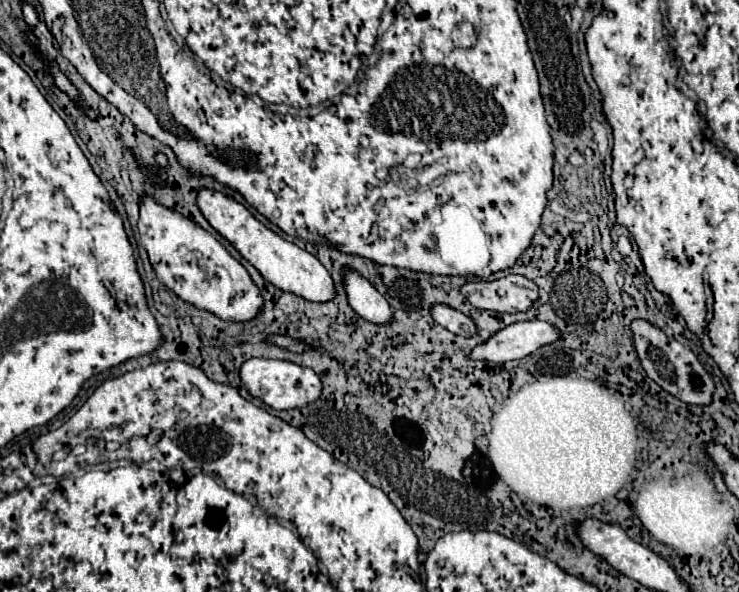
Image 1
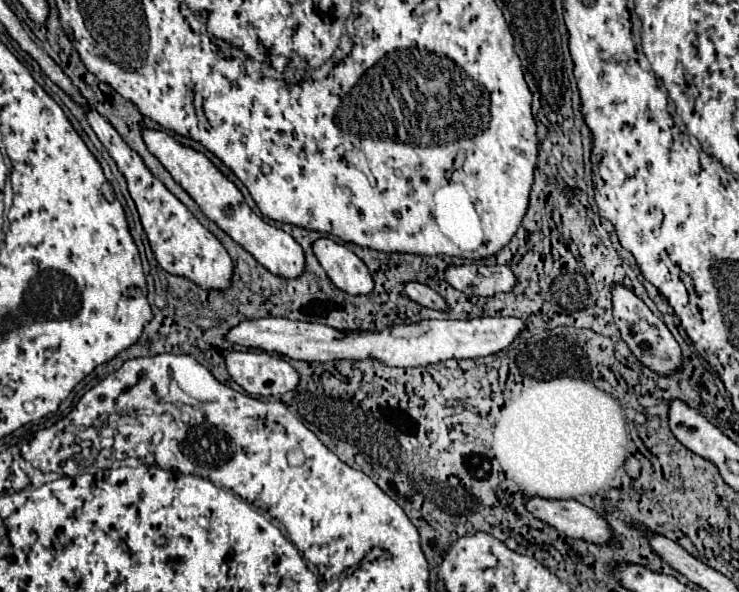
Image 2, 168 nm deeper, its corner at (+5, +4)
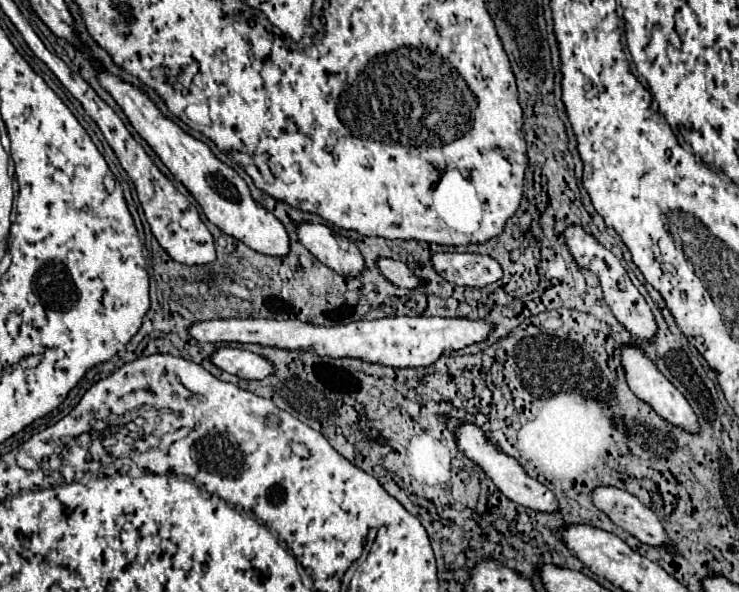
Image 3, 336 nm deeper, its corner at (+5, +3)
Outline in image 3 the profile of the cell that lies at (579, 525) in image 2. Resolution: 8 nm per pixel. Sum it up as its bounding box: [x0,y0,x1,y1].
[448,419,560,513]

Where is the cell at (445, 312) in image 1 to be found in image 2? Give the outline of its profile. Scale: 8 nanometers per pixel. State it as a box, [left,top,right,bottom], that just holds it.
[404,282,446,310]

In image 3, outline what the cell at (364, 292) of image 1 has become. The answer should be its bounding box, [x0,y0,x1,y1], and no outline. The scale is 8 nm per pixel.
[298,223,364,279]

